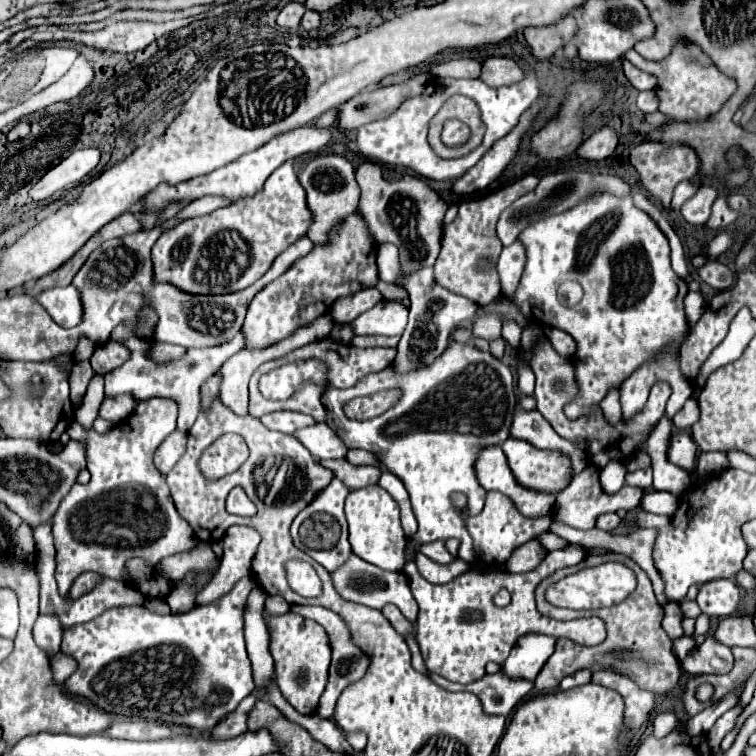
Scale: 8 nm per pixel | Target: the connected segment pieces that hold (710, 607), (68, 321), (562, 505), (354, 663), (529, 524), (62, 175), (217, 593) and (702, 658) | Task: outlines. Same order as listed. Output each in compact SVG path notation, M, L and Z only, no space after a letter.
M713 580L699 588L697 604L711 618L729 618L741 612L741 592L733 580Z
M73 284L65 288L59 288L59 286L47 288L39 292L35 300L63 328L75 328L83 320L83 302L79 300L79 290Z
M591 466L585 468L579 476L575 476L575 480L563 492L557 494L557 502L555 502L555 510L553 510L553 516L557 520L571 524L577 530L591 530L591 528L595 528L595 520L601 514L617 512L617 510L635 510L639 506L639 500L643 496L641 488L623 486L617 494L605 494L601 484L599 484L599 478L595 474L597 474L595 468L591 468Z
M293 606L291 610L293 610L295 614L301 614L303 618L309 618L309 620L319 622L319 624L325 628L325 632L329 634L329 644L331 644L333 658L331 658L331 666L329 666L329 684L327 684L327 688L325 688L325 692L323 692L323 696L321 696L321 700L319 700L317 714L319 714L321 718L331 720L333 714L335 714L335 704L337 704L337 700L339 700L343 688L347 688L347 684L359 682L359 680L367 674L367 668L369 668L371 662L369 662L367 654L353 642L353 636L351 636L351 632L349 632L349 628L347 628L347 622L345 622L339 614L335 614L335 612L331 612L331 610L323 608L323 606Z
M487 492L487 500L485 500L485 508L481 514L471 516L467 520L467 528L469 534L473 538L473 546L475 546L475 554L479 560L487 562L487 564L501 564L507 562L511 552L515 548L519 548L521 544L529 542L531 538L535 538L539 532L545 532L551 524L551 518L525 518L517 512L515 504L501 492Z
M85 148L85 150L75 150L69 158L65 158L61 164L53 166L29 192L31 200L43 202L51 198L55 192L63 190L65 186L79 182L89 174L97 164L99 164L101 152L97 148Z
M231 526L222 538L223 555L219 572L199 592L197 604L209 604L231 590L235 580L249 576L251 558L261 542L261 536L251 526Z
M711 634L681 664L689 674L727 674L733 668L731 648L715 642Z

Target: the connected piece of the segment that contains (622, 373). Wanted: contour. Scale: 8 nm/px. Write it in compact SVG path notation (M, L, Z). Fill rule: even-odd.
M599 188L593 196L587 196L581 204L569 208L569 212L561 212L527 226L519 234L519 240L527 252L527 264L511 300L527 318L565 330L579 346L573 356L579 396L565 406L565 416L569 420L577 420L589 412L591 406L599 404L611 388L619 388L637 366L647 358L653 358L659 348L667 346L671 340L683 342L687 338L687 318L683 312L687 284L671 270L671 264L649 264L649 260L667 258L669 244L651 216L637 210L631 194L615 196ZM563 283L583 286L583 298L575 304L567 304L558 293Z

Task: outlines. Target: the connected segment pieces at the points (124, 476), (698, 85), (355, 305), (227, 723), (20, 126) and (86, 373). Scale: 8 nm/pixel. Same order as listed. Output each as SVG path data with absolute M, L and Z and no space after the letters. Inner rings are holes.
M147 398L137 404L135 412L127 420L119 422L105 434L99 434L93 428L83 428L79 422L69 424L67 434L71 436L71 440L85 444L87 470L91 472L91 480L85 486L73 484L73 488L61 500L53 516L53 538L55 538L55 550L57 550L55 580L63 600L71 600L69 590L81 572L91 570L103 576L111 576L113 580L119 580L119 582L129 582L131 576L125 566L127 560L143 558L145 564L153 568L163 558L187 552L197 546L191 526L179 516L179 512L173 506L169 488L165 484L165 476L153 464L153 452L165 440L165 436L175 430L175 422L177 422L177 404L173 400Z
M681 40L673 46L671 54L659 62L651 62L645 60L643 56L639 56L635 50L629 50L625 54L625 58L641 68L643 72L655 74L659 78L657 82L657 96L661 100L659 110L667 116L673 116L675 120L701 120L707 118L715 112L719 112L717 108L723 106L737 90L735 80L731 80L729 76L725 76L723 72L719 72L719 68L715 68L715 64L709 60L709 56L703 52L703 48L699 48L697 44L689 42L689 40Z
M337 300L331 306L331 316L335 322L347 324L347 322L353 322L365 310L373 308L377 302L379 300Z
M251 694L251 696L247 696L237 708L235 708L235 712L231 712L225 720L221 720L215 728L213 728L213 736L215 738L235 738L235 736L239 736L239 734L243 734L245 730L247 730L247 720L249 720L249 712L251 712L251 708L257 704L257 696L255 694Z
M23 118L23 120L19 120L19 122L9 130L7 138L9 138L9 140L19 140L19 138L27 136L27 134L29 134L29 130L31 130L31 122Z
M77 364L73 366L73 372L71 372L71 378L69 378L69 384L71 384L71 402L73 406L81 406L83 402L83 396L85 396L85 390L87 390L87 384L89 380L95 376L91 364Z

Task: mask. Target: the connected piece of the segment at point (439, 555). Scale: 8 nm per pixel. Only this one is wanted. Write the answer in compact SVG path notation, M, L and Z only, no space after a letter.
M439 540L439 542L431 542L431 544L423 544L419 550L421 550L427 558L437 560L439 564L449 564L449 562L453 562L453 556L447 552L443 540Z

